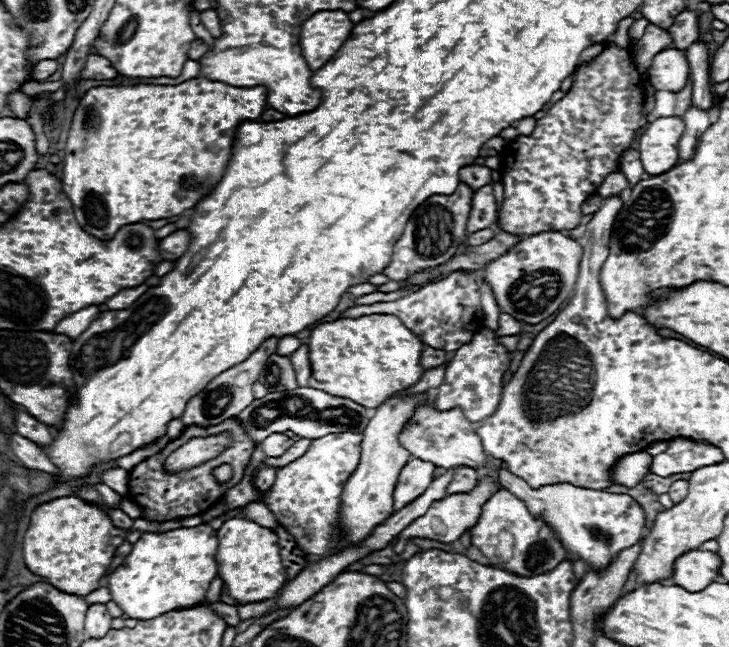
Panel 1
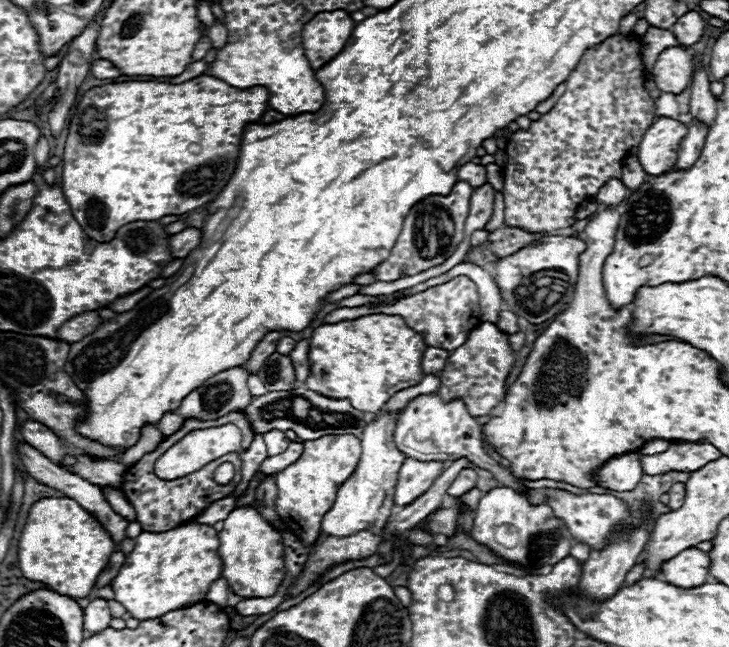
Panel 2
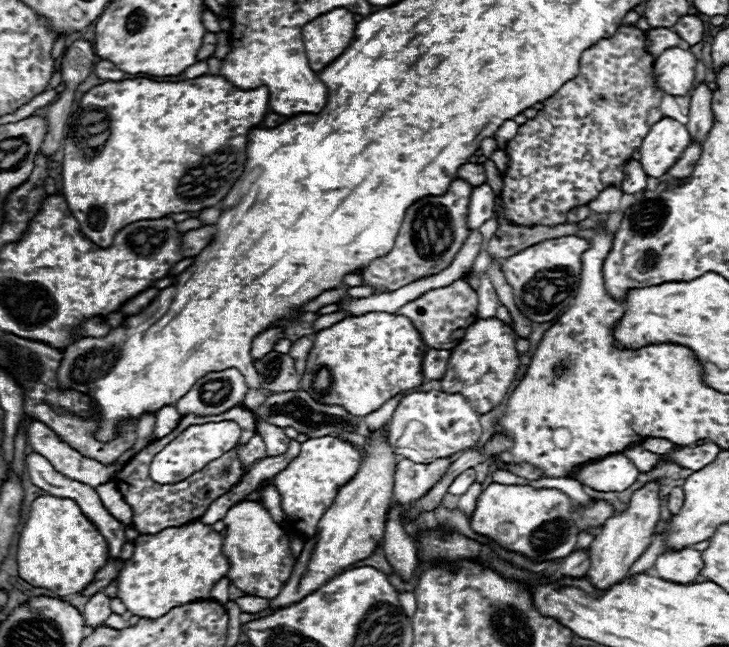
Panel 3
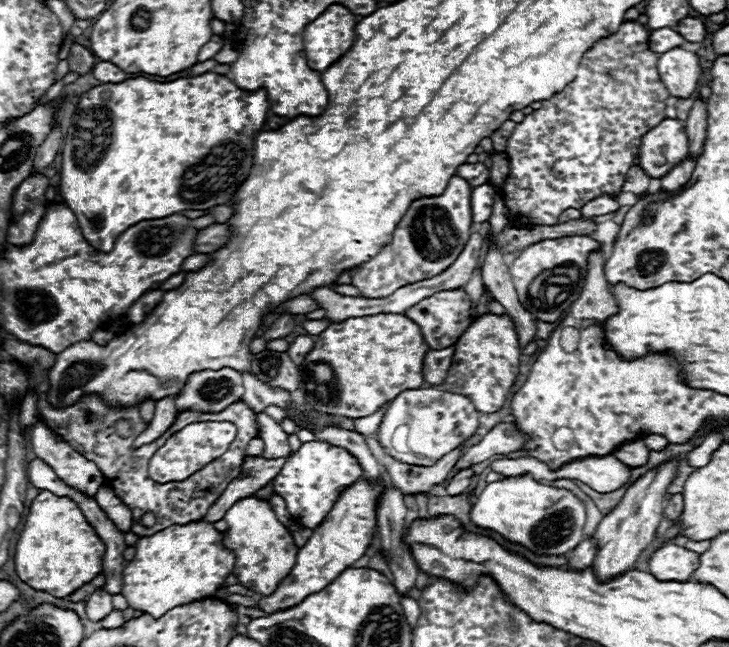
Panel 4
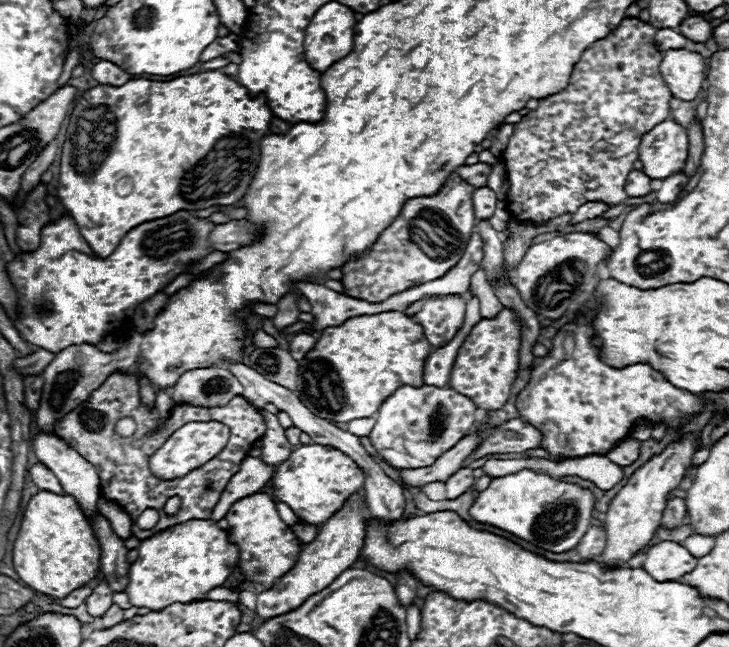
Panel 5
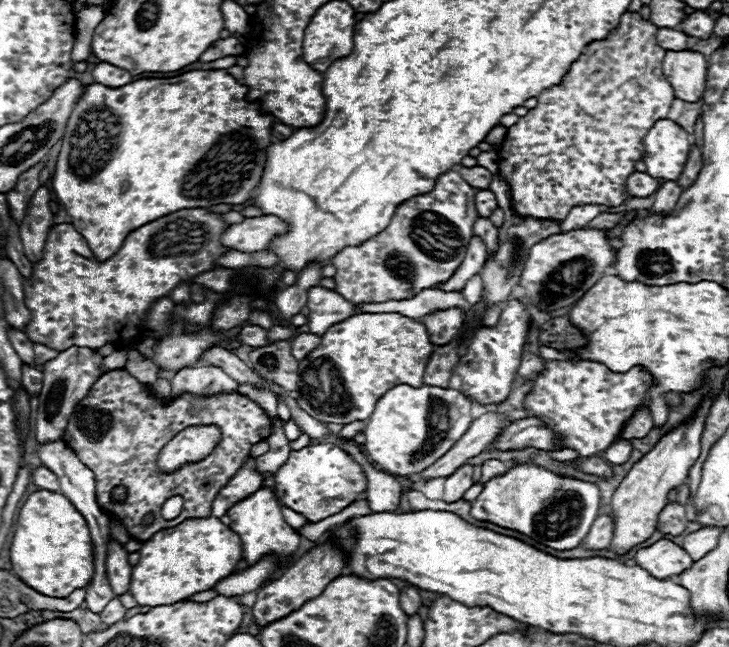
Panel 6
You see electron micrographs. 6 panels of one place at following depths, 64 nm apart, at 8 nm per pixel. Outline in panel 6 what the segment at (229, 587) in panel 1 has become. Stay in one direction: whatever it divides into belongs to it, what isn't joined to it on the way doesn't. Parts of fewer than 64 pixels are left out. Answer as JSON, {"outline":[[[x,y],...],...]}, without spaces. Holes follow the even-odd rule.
{"outline":[[[260,488],[248,498],[236,502],[230,510],[230,530],[234,530],[240,536],[242,542],[242,558],[252,566],[266,554],[276,554],[280,560],[292,560],[300,546],[300,534],[288,526],[280,514],[280,502],[276,494],[270,488]]]}

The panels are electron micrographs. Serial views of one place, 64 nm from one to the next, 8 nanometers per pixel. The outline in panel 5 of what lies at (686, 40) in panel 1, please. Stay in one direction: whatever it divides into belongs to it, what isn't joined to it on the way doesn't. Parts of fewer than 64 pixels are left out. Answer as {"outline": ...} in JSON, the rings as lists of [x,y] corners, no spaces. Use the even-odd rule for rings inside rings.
{"outline":[[[690,16],[690,18],[686,18],[678,26],[678,32],[682,36],[686,36],[688,40],[692,40],[692,42],[706,42],[712,36],[712,28],[710,28],[710,24],[702,16]]]}

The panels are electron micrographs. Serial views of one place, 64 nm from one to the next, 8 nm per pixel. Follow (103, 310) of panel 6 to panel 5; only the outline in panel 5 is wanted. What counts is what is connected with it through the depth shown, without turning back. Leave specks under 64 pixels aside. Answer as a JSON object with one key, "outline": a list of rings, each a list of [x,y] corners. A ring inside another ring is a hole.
{"outline":[[[180,210],[168,218],[158,218],[132,228],[108,258],[100,258],[94,254],[88,242],[84,242],[70,214],[48,222],[40,234],[40,246],[34,252],[14,256],[12,262],[6,264],[8,278],[18,296],[16,304],[20,306],[20,318],[12,320],[14,328],[26,342],[54,354],[64,350],[64,346],[80,342],[96,344],[102,336],[112,334],[120,326],[126,326],[134,314],[134,308],[156,292],[164,290],[164,286],[170,284],[178,274],[186,272],[186,266],[192,260],[200,260],[210,254],[212,250],[208,250],[206,238],[214,226],[216,224],[206,222],[204,218],[192,216],[188,210]]]}

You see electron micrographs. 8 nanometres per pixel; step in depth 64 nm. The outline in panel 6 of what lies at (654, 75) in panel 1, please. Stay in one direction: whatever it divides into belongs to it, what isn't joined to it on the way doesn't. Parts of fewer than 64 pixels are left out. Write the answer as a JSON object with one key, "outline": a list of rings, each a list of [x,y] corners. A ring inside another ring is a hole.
{"outline":[[[668,50],[662,60],[664,78],[674,88],[674,96],[684,102],[696,102],[706,90],[708,62],[700,52]]]}

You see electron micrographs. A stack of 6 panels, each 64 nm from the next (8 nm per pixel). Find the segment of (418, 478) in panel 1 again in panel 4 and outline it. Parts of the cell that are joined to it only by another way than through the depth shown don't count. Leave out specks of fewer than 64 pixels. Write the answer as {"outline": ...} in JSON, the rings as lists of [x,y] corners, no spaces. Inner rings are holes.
{"outline":[[[376,434],[366,436],[366,442],[368,442],[368,448],[377,462],[388,468],[392,486],[398,488],[404,496],[426,494],[434,484],[444,482],[444,478],[448,478],[448,474],[452,472],[452,466],[456,464],[460,454],[464,452],[464,448],[460,446],[460,448],[452,450],[452,454],[446,454],[444,458],[440,458],[432,466],[412,466],[412,464],[398,462],[386,454]]]}

